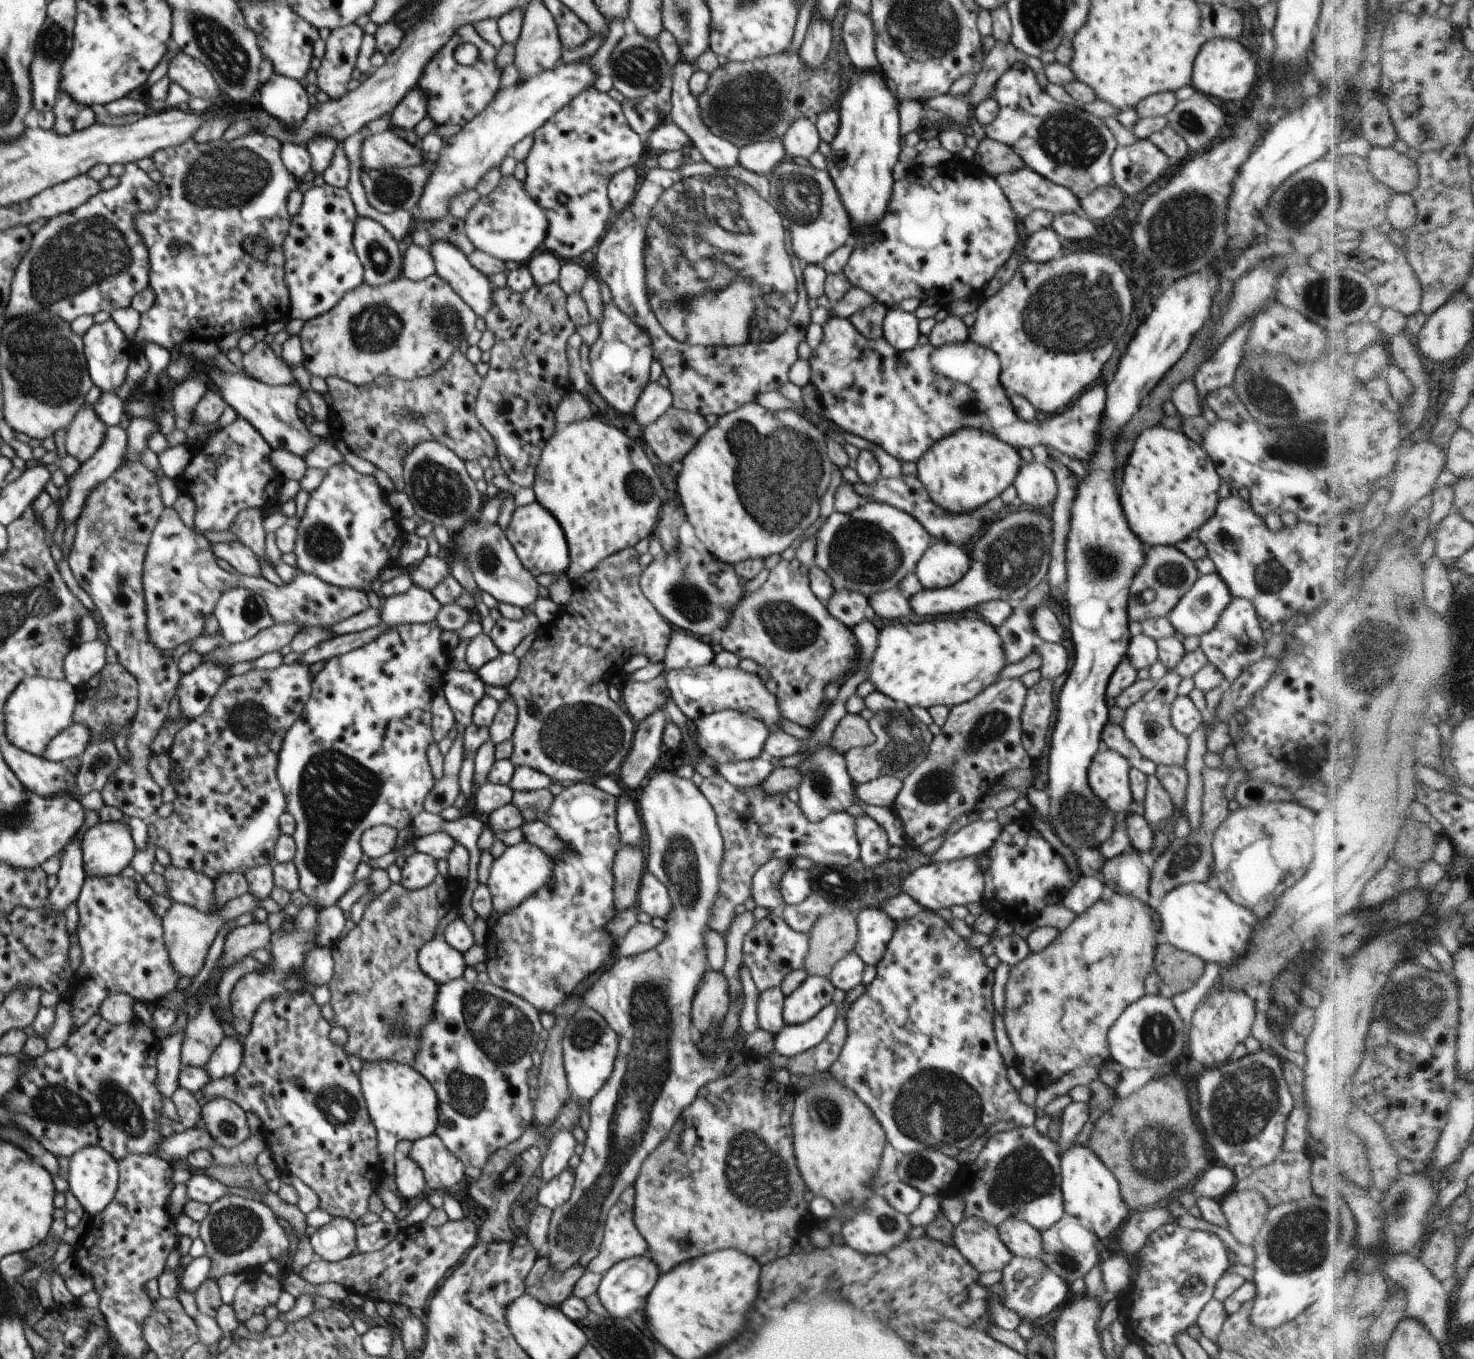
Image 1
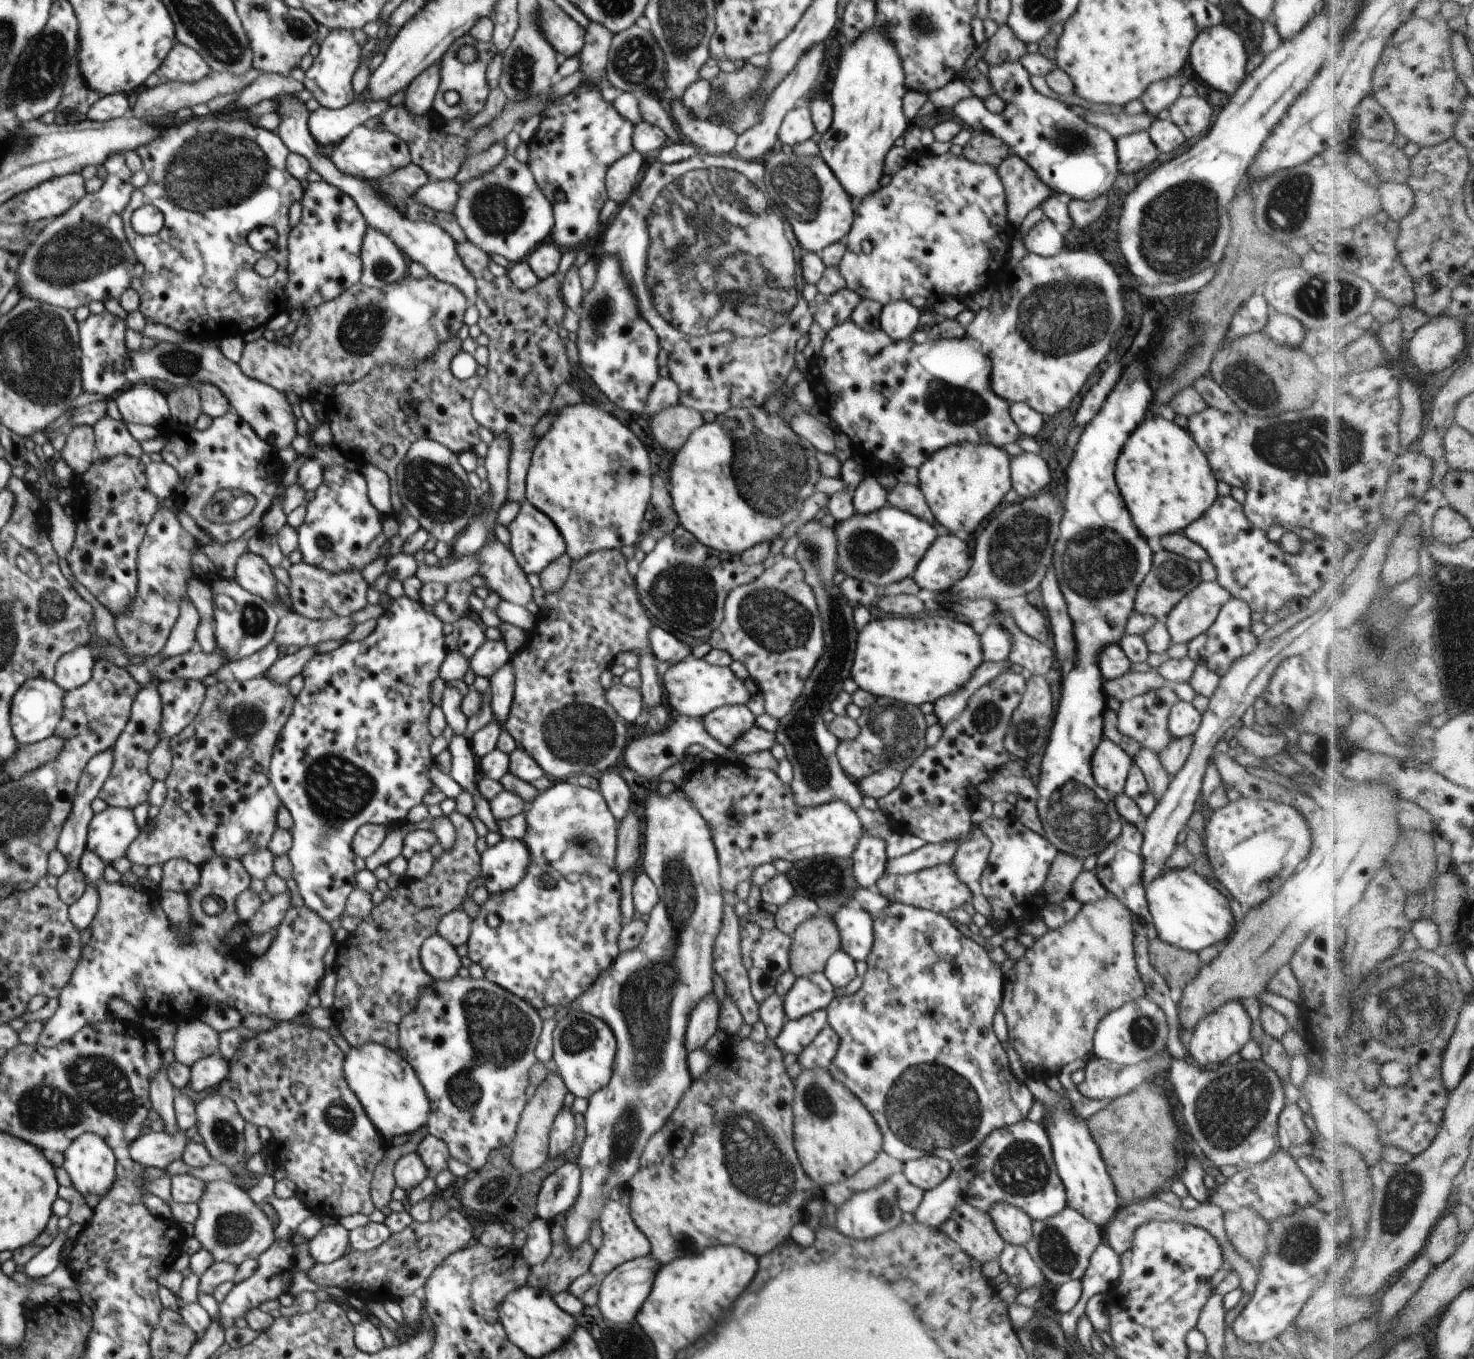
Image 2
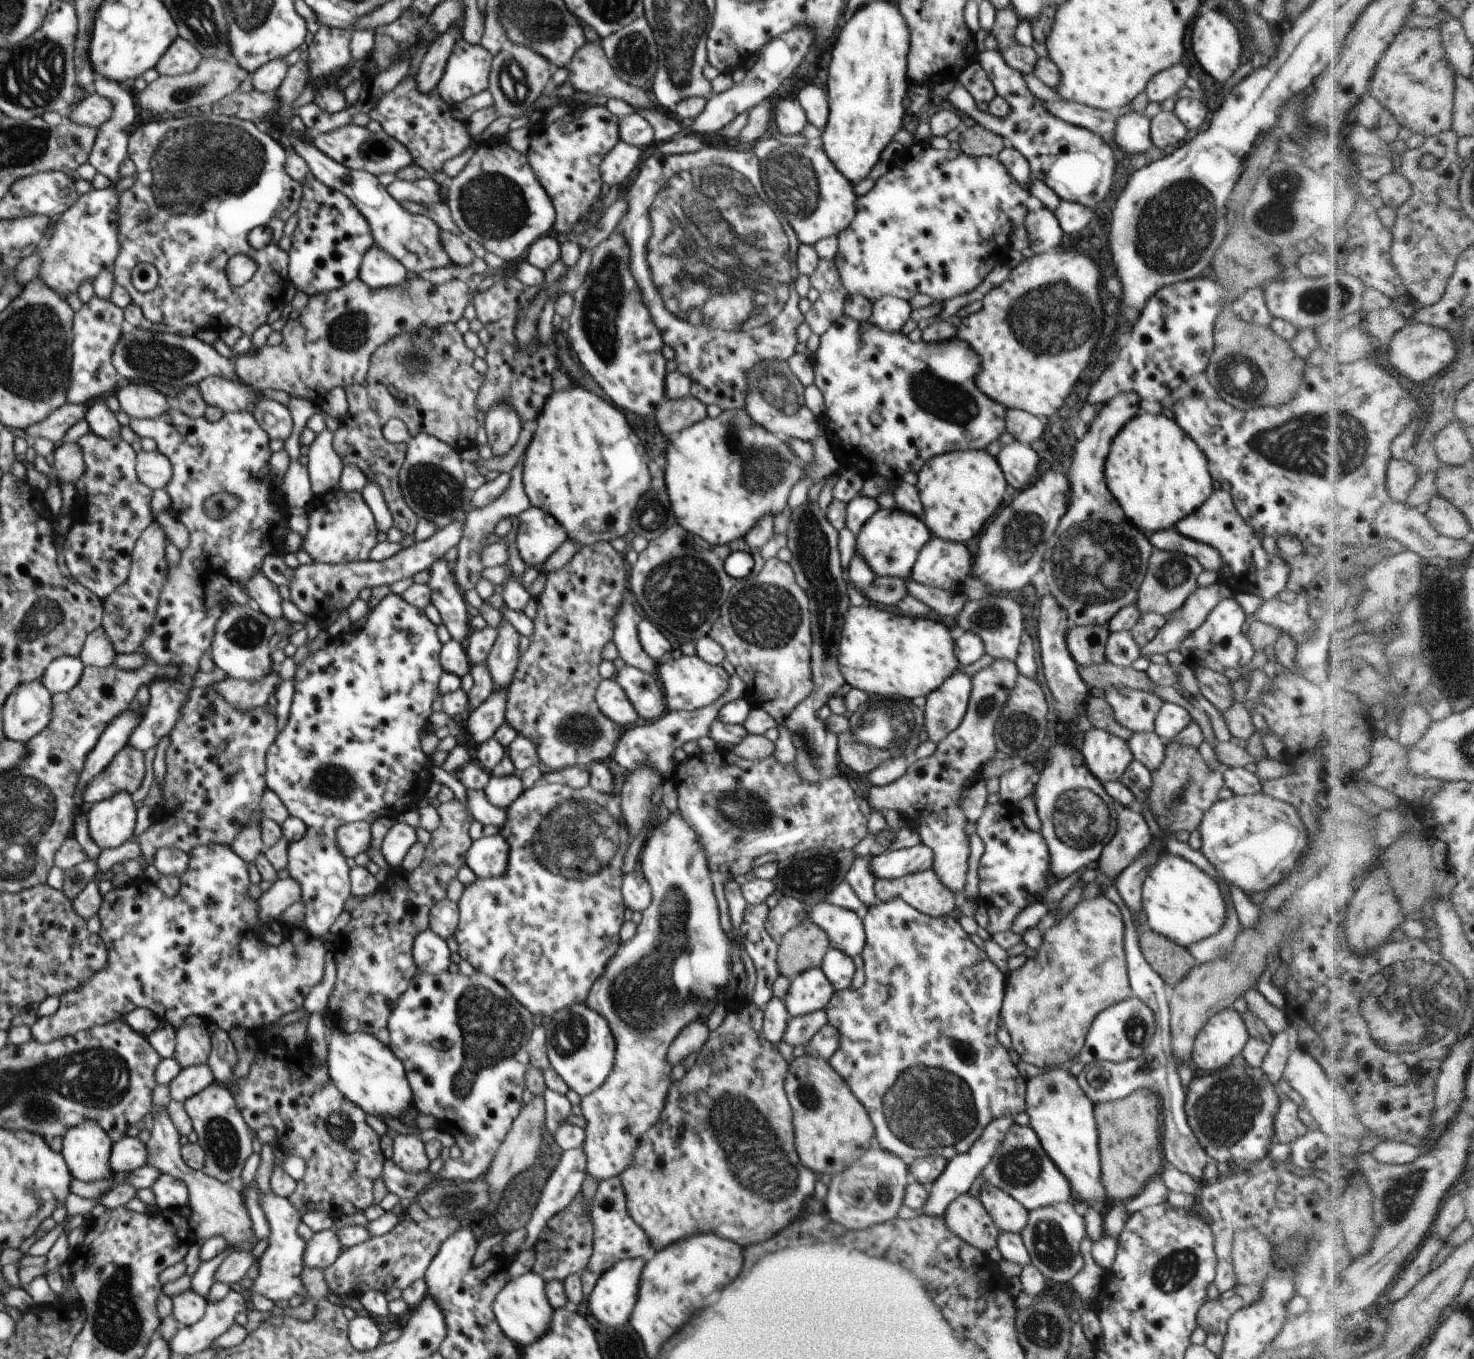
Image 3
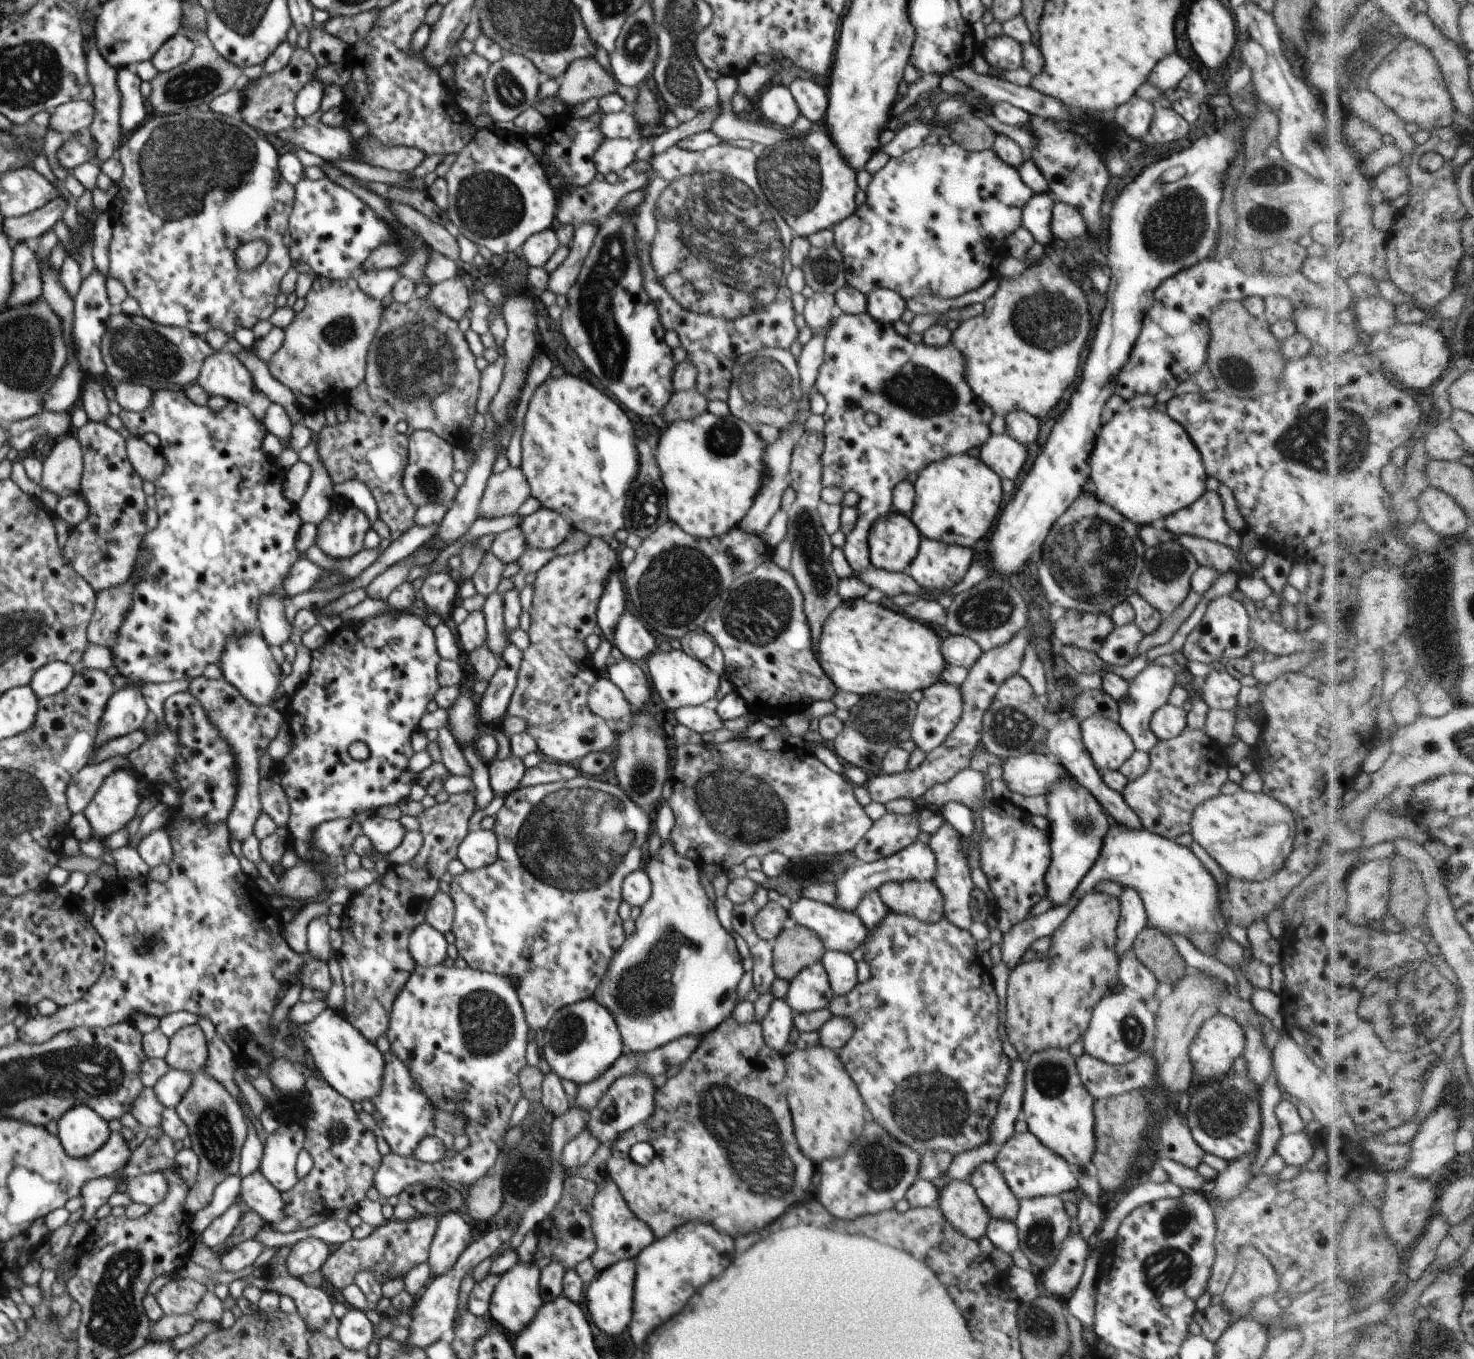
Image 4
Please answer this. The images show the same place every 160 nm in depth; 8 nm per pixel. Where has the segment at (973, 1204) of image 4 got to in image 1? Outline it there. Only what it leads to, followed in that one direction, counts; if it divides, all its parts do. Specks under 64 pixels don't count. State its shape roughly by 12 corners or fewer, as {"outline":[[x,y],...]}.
{"outline":[[974,1217],[954,1227],[959,1253],[978,1273],[1013,1254],[998,1228]]}

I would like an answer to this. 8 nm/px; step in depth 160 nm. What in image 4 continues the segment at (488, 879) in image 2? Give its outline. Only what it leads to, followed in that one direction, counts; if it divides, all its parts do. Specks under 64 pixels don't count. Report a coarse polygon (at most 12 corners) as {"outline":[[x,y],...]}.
{"outline":[[470,830],[457,858],[468,871],[496,862],[495,832]]}

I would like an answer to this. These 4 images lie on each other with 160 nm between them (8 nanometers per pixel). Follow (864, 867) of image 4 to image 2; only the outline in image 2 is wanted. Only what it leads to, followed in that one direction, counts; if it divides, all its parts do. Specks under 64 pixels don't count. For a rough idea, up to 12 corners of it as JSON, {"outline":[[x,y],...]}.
{"outline":[[959,842],[925,843],[887,860],[889,875],[915,873],[952,862]]}

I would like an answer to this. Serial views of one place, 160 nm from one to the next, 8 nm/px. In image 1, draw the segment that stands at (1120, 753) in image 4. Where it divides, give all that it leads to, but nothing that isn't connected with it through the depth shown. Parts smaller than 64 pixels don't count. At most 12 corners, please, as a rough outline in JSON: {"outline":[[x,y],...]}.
{"outline":[[1104,746],[1089,766],[1092,792],[1114,814],[1134,801],[1130,763]]}

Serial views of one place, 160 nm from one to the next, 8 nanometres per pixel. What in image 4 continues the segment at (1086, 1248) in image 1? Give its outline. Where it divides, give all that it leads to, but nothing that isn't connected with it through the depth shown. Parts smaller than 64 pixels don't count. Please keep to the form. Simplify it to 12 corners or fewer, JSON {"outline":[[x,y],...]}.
{"outline":[[1062,1199],[1019,1200],[1019,1249],[1037,1273],[1072,1228]]}

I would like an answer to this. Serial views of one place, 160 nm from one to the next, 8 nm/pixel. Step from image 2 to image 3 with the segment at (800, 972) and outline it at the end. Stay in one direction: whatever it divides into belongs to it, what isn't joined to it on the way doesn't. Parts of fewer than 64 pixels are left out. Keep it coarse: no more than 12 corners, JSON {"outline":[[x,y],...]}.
{"outline":[[803,921],[779,943],[780,975],[792,981],[820,968],[830,940]]}

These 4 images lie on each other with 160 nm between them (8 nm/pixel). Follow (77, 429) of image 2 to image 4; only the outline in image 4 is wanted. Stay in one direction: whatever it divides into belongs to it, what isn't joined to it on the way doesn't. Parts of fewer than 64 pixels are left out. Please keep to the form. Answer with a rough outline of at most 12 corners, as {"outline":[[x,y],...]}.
{"outline":[[73,433],[41,457],[41,486],[60,498],[79,493],[83,452]]}

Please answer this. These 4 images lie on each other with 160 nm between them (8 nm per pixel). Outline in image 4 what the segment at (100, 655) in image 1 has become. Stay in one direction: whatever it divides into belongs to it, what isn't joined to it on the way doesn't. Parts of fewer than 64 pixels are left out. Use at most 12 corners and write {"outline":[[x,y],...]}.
{"outline":[[54,661],[30,681],[39,699],[65,690],[75,669]]}

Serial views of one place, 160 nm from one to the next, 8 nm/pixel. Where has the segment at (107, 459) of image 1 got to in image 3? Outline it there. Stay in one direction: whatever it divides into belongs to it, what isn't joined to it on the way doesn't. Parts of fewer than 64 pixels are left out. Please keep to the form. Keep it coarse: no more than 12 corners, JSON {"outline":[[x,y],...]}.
{"outline":[[105,398],[88,405],[89,432],[120,441],[121,424]]}

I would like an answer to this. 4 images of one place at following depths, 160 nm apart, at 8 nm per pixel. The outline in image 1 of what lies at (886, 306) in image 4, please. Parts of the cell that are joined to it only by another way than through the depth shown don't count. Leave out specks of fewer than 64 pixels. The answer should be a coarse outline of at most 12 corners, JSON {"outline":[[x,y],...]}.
{"outline":[[890,308],[883,338],[896,350],[913,349],[921,335],[915,313]]}

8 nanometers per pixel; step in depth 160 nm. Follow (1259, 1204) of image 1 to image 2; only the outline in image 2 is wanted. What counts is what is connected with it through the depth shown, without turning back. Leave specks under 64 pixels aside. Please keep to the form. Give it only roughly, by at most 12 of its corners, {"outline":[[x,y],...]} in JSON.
{"outline":[[1252,1207],[1223,1213],[1227,1237],[1258,1270],[1267,1220]]}

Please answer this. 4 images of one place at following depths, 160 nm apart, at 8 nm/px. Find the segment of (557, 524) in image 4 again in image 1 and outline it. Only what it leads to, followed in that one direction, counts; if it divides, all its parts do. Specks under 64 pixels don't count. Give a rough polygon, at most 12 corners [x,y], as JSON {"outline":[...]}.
{"outline":[[538,501],[517,506],[505,535],[535,577],[564,574],[560,523]]}

